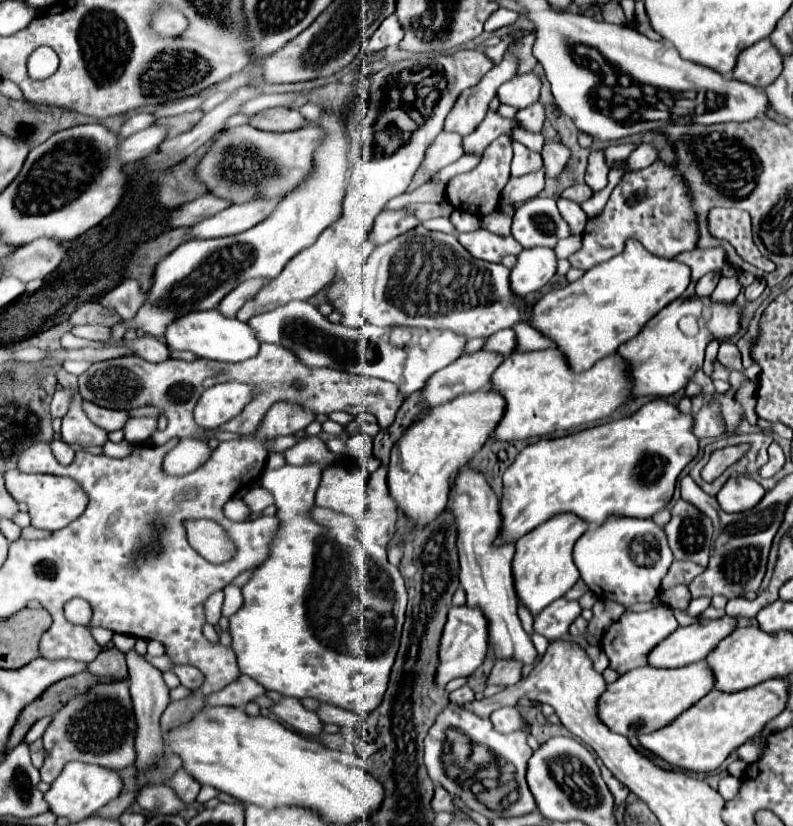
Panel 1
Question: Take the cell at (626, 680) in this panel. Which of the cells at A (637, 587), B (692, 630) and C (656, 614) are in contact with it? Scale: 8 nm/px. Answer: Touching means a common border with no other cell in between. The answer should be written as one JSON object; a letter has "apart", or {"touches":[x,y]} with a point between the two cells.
{"A":"apart","B":{"touches":[674,667]},"C":{"touches":[632,668]}}

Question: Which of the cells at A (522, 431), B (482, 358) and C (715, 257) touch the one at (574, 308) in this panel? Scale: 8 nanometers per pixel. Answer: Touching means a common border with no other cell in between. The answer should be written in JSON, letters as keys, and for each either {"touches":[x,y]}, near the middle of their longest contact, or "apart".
{"A":{"touches":[585,369]},"B":"apart","C":{"touches":[684,265]}}

